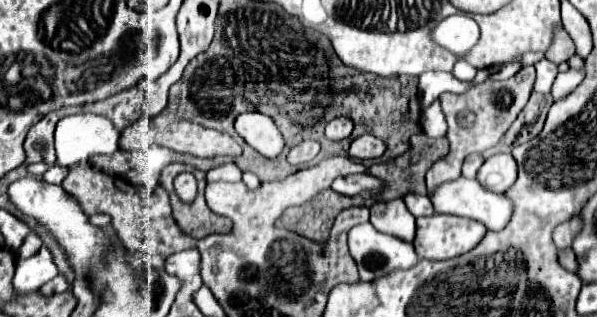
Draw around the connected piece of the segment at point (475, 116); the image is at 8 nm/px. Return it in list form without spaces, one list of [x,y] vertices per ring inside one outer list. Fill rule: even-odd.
[[[523,67],[517,75],[505,81],[483,81],[469,89],[463,95],[443,93],[439,97],[443,113],[447,117],[447,139],[451,145],[451,151],[439,159],[426,173],[426,187],[429,197],[432,196],[438,185],[447,181],[459,179],[463,161],[471,153],[483,153],[499,143],[499,139],[505,135],[505,131],[511,127],[511,123],[517,119],[521,109],[525,107],[535,83],[535,67]]]

